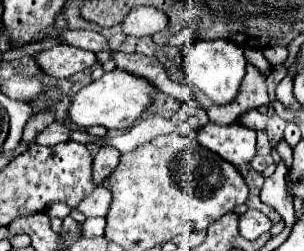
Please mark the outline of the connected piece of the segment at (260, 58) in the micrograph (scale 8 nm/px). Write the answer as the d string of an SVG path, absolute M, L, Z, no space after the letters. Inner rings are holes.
M246 50L244 56L246 56L246 60L252 62L264 76L270 74L270 64L268 64L268 60L264 58L264 54L262 54L260 50Z

